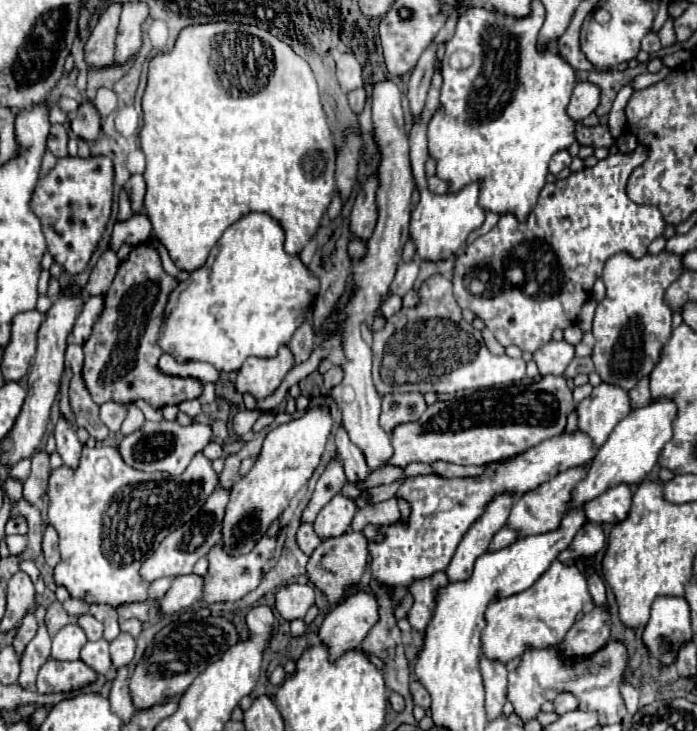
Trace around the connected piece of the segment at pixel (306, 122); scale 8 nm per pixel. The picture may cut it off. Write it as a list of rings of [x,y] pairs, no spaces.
[[[207,23],[207,25],[189,25],[183,29],[175,41],[175,47],[169,53],[159,53],[149,61],[149,79],[143,95],[143,129],[139,133],[141,149],[147,157],[145,167],[145,211],[149,219],[153,219],[153,235],[167,247],[173,263],[183,271],[195,271],[205,265],[209,251],[215,247],[219,237],[227,227],[239,221],[243,215],[251,211],[269,213],[273,219],[281,223],[285,229],[285,249],[287,253],[299,253],[307,241],[315,235],[323,213],[331,203],[331,193],[335,189],[335,145],[331,139],[331,131],[321,107],[317,81],[305,59],[293,53],[293,49],[255,25],[243,23]]]

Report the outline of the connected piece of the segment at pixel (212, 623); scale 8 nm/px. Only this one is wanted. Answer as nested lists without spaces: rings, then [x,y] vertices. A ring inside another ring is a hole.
[[[189,609],[183,611],[177,621],[165,625],[165,627],[155,635],[153,643],[145,649],[143,659],[141,659],[139,665],[135,667],[135,671],[133,671],[131,679],[129,679],[129,689],[131,689],[131,697],[133,697],[135,707],[137,707],[137,709],[147,709],[147,707],[151,707],[151,705],[155,705],[155,703],[163,703],[167,697],[175,697],[175,695],[185,693],[185,689],[193,683],[193,679],[195,679],[199,673],[203,673],[207,665],[219,661],[219,659],[225,655],[225,651],[227,651],[229,647],[233,647],[235,643],[239,643],[239,631],[237,631],[237,627],[235,627],[231,621],[227,621],[227,619],[223,619],[223,617],[213,617],[213,615],[201,619],[201,615],[197,615],[195,611],[189,611]]]

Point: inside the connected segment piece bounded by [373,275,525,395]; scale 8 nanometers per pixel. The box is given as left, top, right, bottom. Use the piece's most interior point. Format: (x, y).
(430, 347)

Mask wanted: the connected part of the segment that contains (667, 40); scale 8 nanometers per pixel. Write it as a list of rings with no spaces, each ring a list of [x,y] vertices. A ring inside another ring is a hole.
[[[669,17],[667,23],[661,27],[659,39],[661,39],[661,45],[663,45],[663,47],[675,45],[675,33],[673,33],[673,19],[671,19],[671,17]]]

